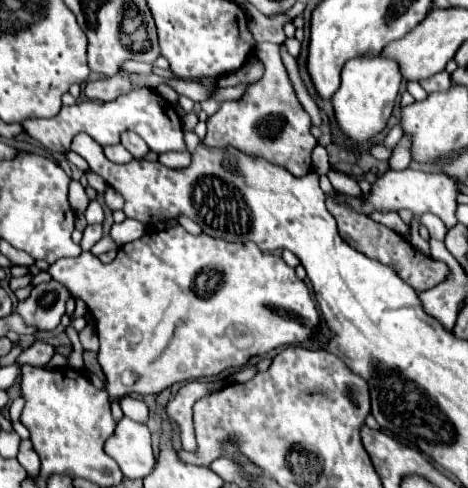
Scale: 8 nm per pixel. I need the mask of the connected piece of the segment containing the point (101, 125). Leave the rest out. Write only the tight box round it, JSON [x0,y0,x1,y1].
[23,91,185,153]

